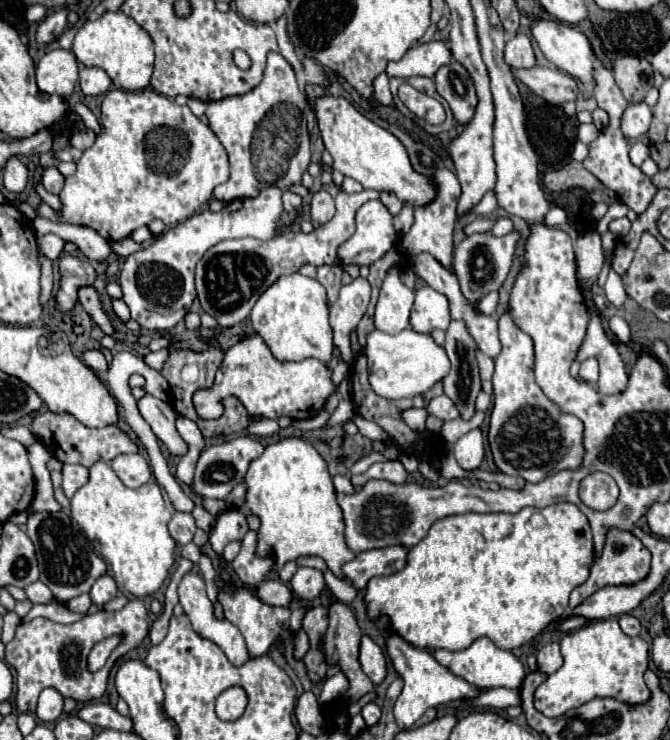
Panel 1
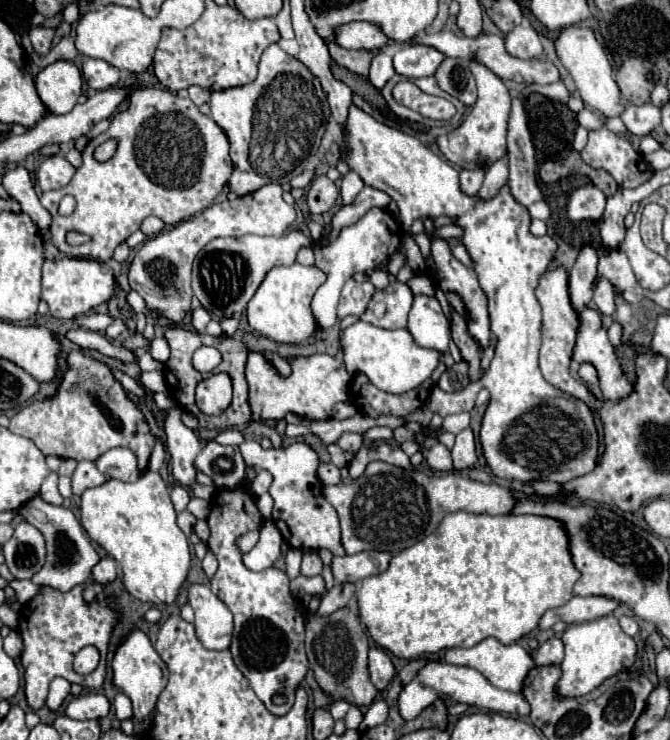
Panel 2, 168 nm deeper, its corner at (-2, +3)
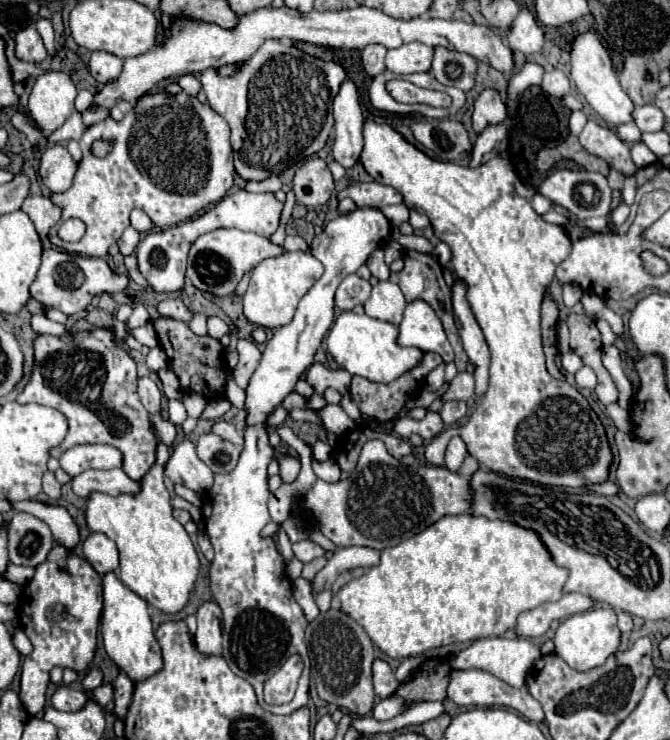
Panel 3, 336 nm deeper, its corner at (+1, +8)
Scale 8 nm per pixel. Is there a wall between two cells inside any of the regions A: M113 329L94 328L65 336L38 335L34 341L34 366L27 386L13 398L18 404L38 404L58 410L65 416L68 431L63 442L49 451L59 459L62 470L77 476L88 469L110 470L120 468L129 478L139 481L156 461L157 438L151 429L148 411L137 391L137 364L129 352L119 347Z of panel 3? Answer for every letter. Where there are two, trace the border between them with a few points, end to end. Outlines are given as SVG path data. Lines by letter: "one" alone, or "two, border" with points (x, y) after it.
A: two, border (59, 459), (72, 446), (84, 443), (108, 444), (120, 452), (121, 468)

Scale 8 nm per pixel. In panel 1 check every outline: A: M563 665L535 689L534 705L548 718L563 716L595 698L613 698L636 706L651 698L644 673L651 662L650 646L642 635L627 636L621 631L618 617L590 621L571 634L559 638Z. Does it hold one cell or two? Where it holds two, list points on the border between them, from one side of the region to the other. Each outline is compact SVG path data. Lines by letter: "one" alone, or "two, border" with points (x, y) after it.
A: one

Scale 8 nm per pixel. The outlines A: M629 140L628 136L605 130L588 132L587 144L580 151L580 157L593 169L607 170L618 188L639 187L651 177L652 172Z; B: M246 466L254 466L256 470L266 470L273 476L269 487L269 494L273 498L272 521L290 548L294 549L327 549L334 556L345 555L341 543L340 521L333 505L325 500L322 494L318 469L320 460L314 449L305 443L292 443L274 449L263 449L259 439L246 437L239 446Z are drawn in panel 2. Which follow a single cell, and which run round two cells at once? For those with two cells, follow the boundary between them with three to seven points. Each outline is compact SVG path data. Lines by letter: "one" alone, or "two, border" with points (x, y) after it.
A: one
B: one

